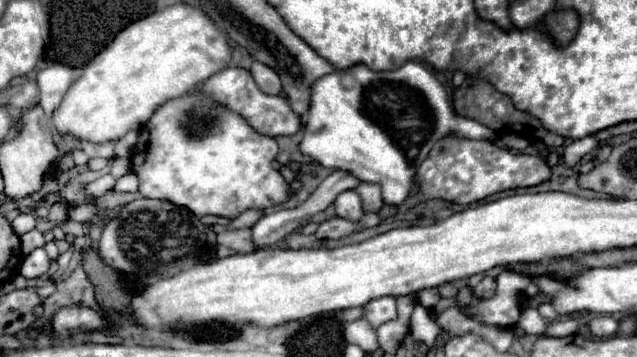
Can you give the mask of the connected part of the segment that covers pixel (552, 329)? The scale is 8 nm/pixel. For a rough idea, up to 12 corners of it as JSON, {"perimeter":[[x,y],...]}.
{"perimeter":[[578,319],[550,321],[546,335],[566,337],[578,329]]}

